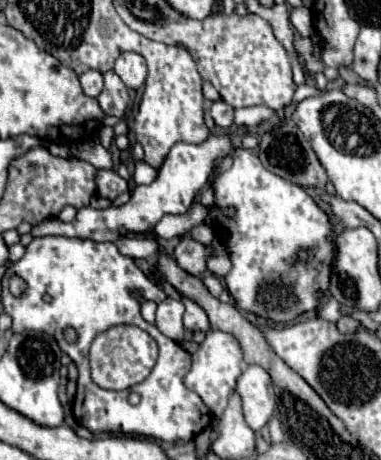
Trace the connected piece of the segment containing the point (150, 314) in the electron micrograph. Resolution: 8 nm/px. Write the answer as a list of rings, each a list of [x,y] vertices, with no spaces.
[[[136,292],[133,293],[133,296],[141,302],[141,314],[143,318],[147,322],[155,324],[157,304],[153,301],[144,300]]]

